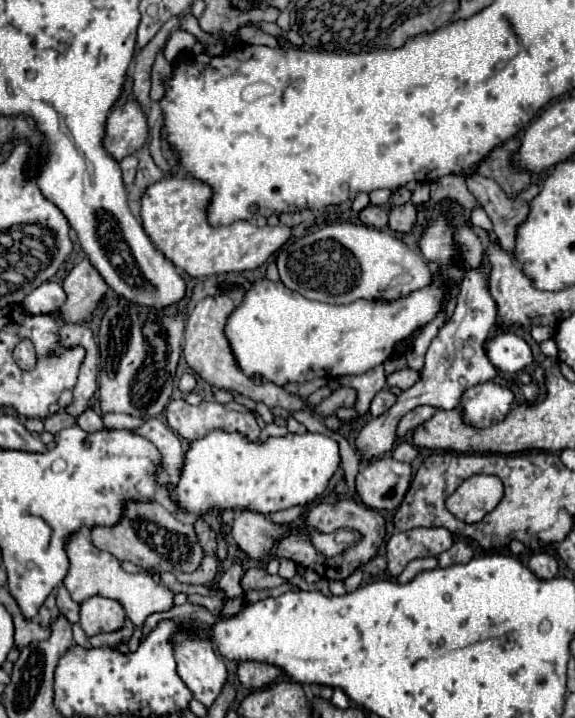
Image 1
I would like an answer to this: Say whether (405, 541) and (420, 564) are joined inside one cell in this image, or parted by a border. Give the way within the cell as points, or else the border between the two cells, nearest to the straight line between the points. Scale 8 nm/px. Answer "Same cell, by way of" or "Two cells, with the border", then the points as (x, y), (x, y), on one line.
Two cells, with the border (397, 579), (397, 577), (404, 571), (404, 568), (406, 568), (406, 566), (412, 560), (416, 560), (416, 558), (427, 558), (430, 556), (438, 557)

